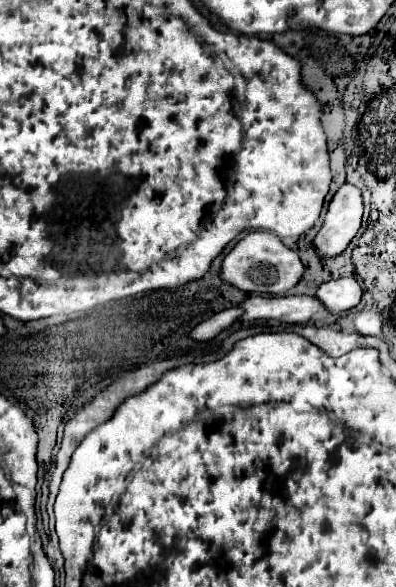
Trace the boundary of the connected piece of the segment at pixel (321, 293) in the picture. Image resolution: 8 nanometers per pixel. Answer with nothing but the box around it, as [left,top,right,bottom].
[315,277,363,313]

